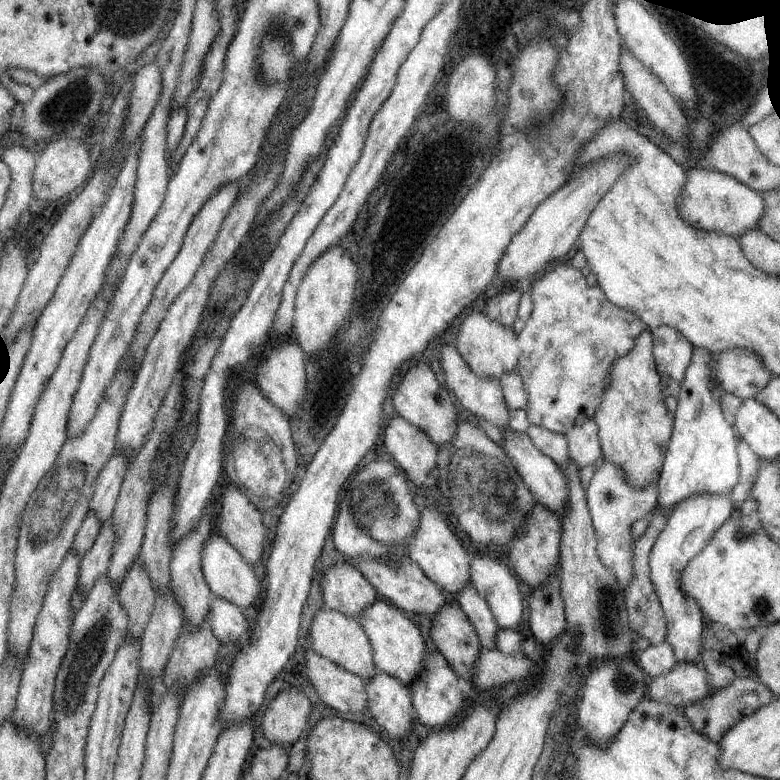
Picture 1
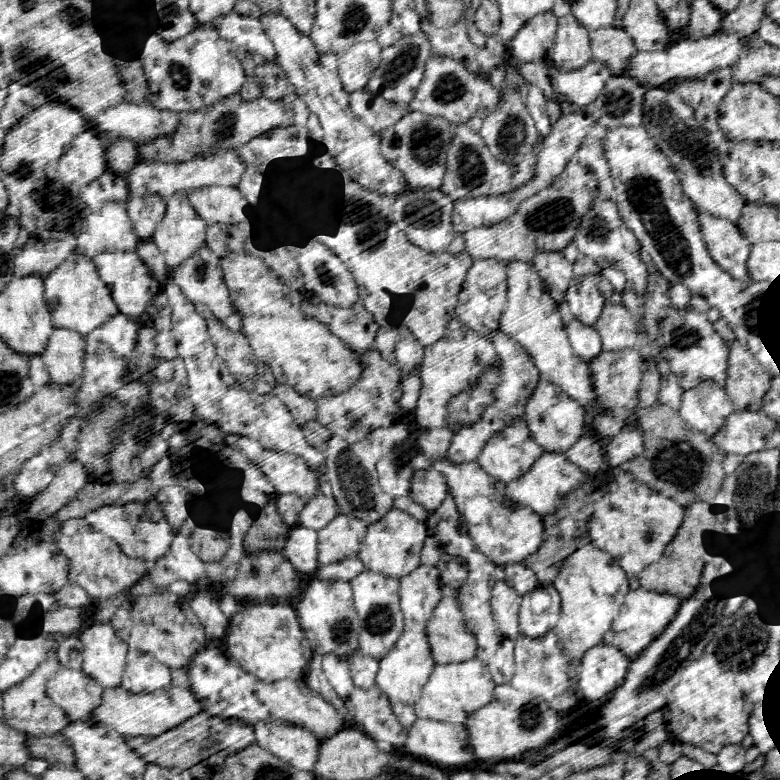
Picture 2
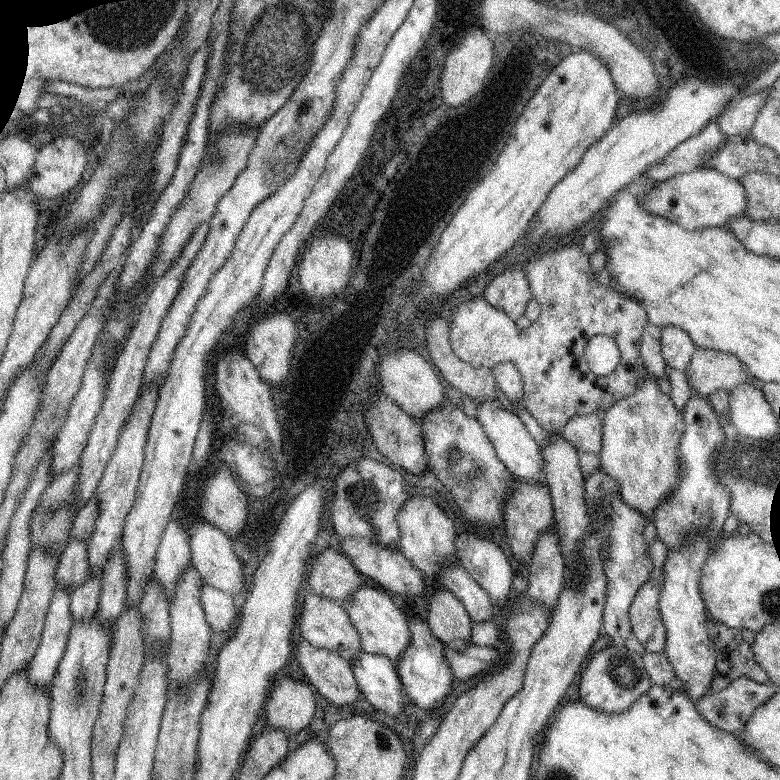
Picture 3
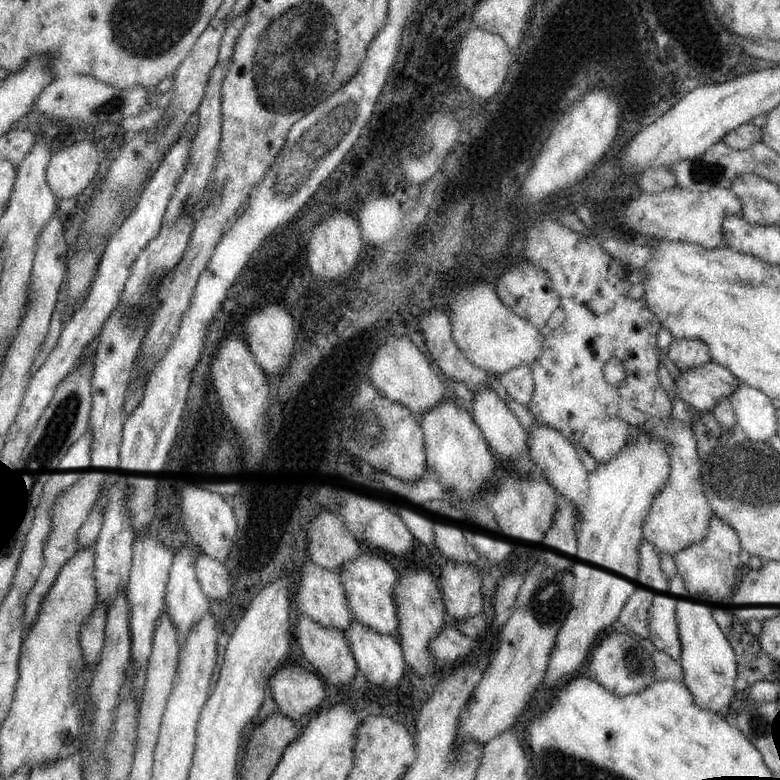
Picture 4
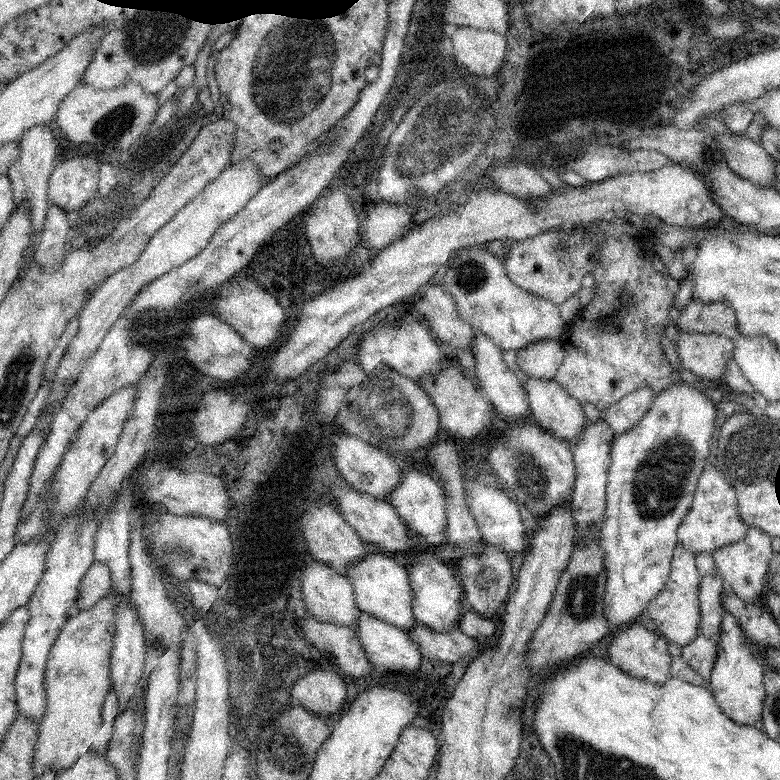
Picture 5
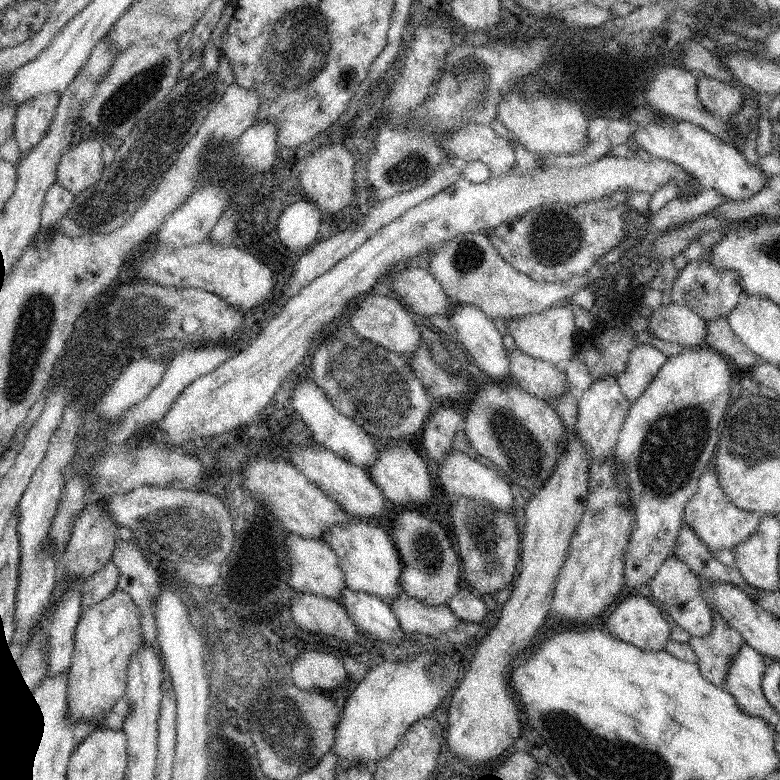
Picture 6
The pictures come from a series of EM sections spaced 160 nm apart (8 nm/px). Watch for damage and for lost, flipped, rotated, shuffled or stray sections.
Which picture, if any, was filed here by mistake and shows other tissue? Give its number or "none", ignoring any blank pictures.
2

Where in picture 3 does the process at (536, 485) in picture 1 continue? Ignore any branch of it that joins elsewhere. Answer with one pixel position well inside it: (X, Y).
(523, 456)

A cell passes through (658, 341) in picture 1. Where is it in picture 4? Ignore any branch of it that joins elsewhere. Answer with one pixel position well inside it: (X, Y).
(686, 354)

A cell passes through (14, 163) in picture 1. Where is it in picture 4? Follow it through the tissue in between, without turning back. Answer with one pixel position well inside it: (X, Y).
(17, 144)

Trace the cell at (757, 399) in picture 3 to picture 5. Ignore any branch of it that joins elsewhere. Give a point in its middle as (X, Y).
(767, 373)

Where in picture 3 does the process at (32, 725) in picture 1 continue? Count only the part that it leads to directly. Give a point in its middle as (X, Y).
(60, 623)

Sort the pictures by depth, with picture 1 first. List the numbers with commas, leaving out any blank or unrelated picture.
1, 3, 4, 5, 6

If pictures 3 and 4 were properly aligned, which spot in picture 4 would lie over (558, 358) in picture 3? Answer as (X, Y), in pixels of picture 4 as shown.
(569, 374)

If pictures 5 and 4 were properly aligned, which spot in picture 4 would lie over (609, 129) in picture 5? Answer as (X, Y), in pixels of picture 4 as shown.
(601, 142)

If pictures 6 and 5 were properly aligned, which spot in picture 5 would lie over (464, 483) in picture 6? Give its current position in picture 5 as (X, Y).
(463, 495)

